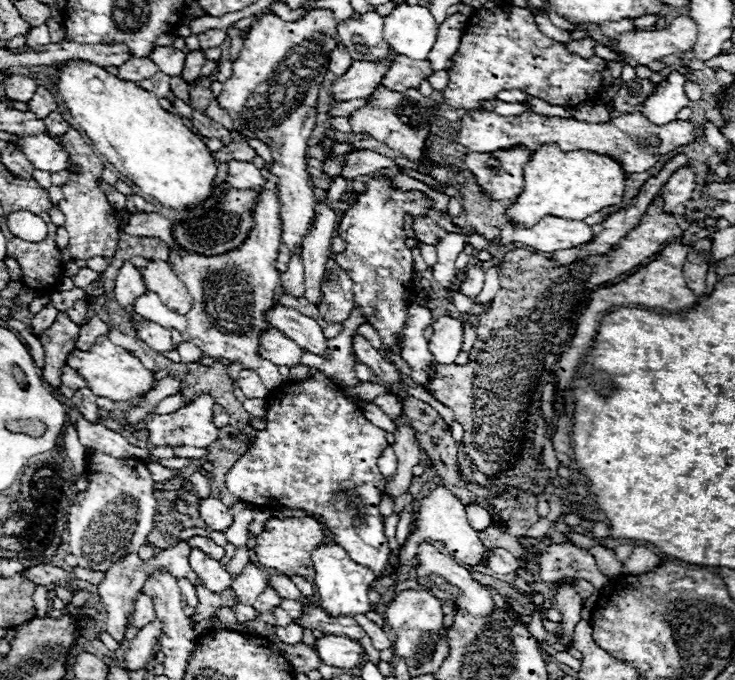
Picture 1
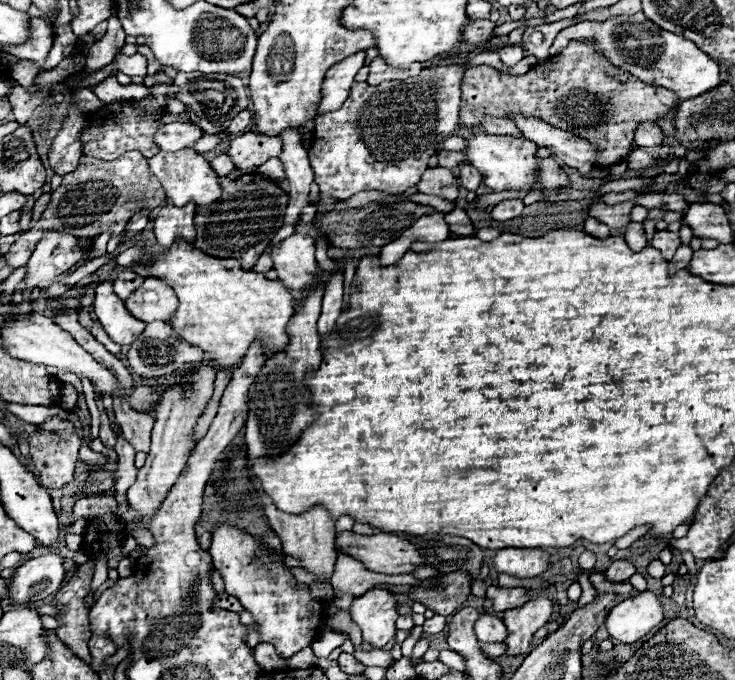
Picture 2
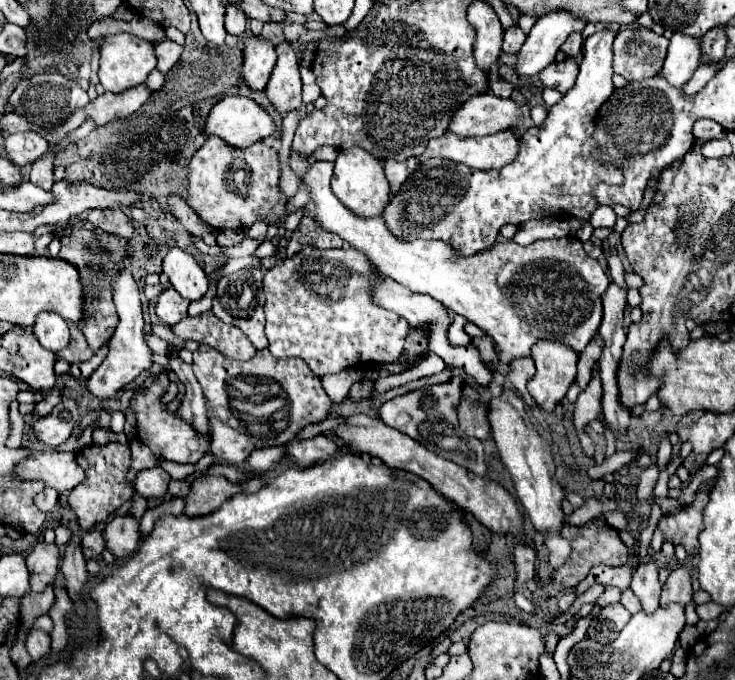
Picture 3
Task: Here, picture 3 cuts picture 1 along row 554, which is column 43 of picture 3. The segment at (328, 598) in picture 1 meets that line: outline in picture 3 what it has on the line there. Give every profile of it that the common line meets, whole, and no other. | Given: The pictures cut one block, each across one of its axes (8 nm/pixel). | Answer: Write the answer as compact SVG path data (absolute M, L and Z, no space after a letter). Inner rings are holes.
M52 312L38 314L32 332L38 338L38 342L54 354L64 350L68 346L68 340L70 340L66 320L60 318L60 314L52 314Z

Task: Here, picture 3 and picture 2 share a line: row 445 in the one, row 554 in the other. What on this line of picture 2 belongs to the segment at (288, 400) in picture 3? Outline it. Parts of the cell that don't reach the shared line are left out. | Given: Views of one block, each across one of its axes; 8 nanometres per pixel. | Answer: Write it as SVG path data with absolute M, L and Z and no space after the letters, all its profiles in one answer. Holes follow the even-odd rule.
M220 524L212 530L212 548L208 550L214 558L214 568L222 574L226 592L242 602L242 606L254 614L262 642L276 646L282 658L290 658L302 648L316 640L320 624L324 622L324 600L322 604L310 596L308 584L298 584L290 568L284 566L284 554L260 544L252 534Z

